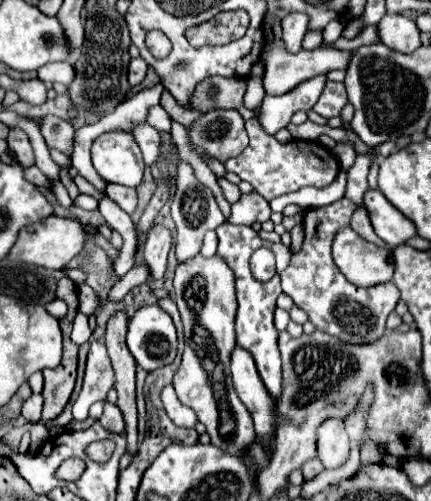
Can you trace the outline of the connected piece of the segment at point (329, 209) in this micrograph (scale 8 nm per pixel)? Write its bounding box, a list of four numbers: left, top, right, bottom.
[281,198,399,344]

